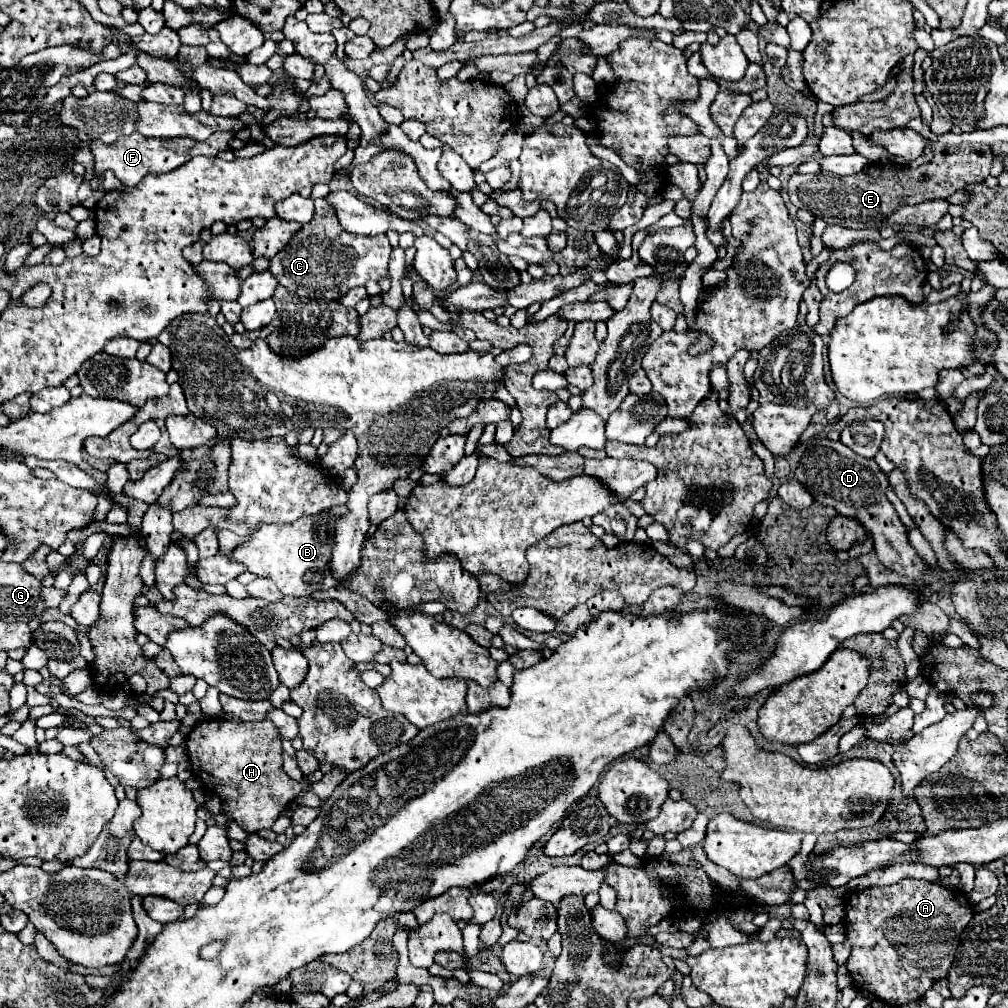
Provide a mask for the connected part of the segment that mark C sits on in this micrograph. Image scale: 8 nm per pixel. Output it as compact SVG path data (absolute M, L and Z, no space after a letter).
M317 198L315 216L279 254L271 258L269 272L281 286L285 286L293 294L339 300L347 290L365 286L367 280L381 280L383 276L387 276L389 256L391 244L387 236L363 238L345 232L327 198Z

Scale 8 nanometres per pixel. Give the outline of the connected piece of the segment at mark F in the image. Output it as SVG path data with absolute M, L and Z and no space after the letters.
M129 134L129 136L121 136L117 142L113 144L103 144L99 140L91 142L91 150L95 154L95 180L93 180L93 188L97 186L97 178L103 176L105 170L113 170L115 176L125 184L125 186L137 186L147 174L165 174L171 172L175 168L179 168L181 164L189 162L193 156L217 156L217 152L221 150L231 150L229 140L233 136L225 134L225 136L209 136L205 142L193 140L193 138L149 138L141 134Z

